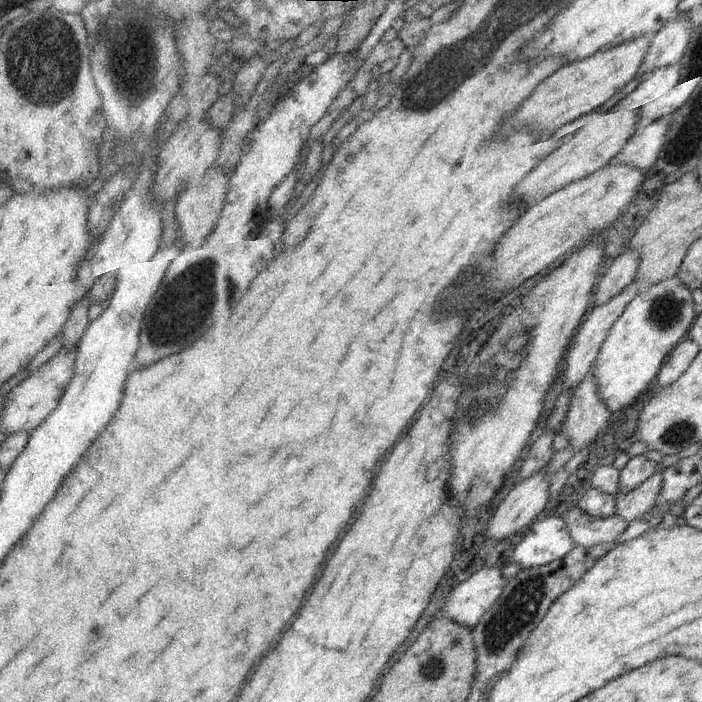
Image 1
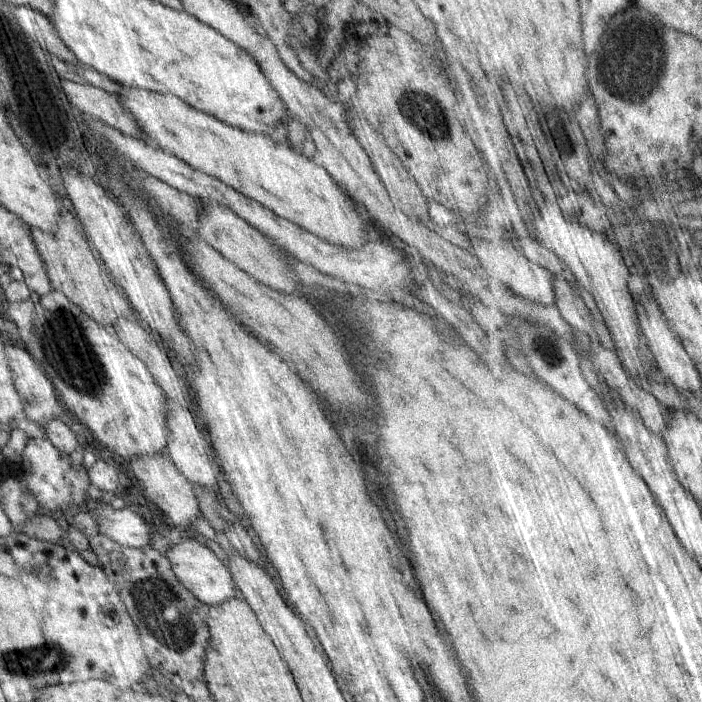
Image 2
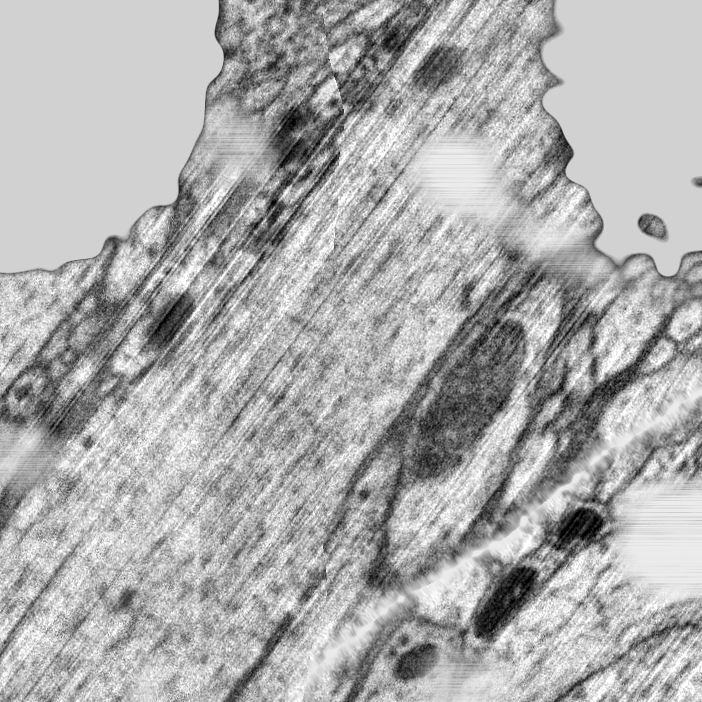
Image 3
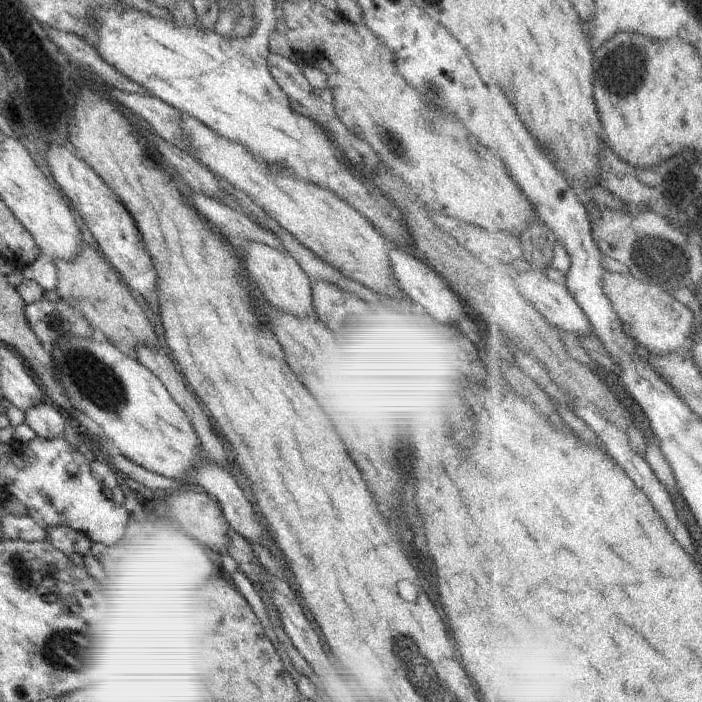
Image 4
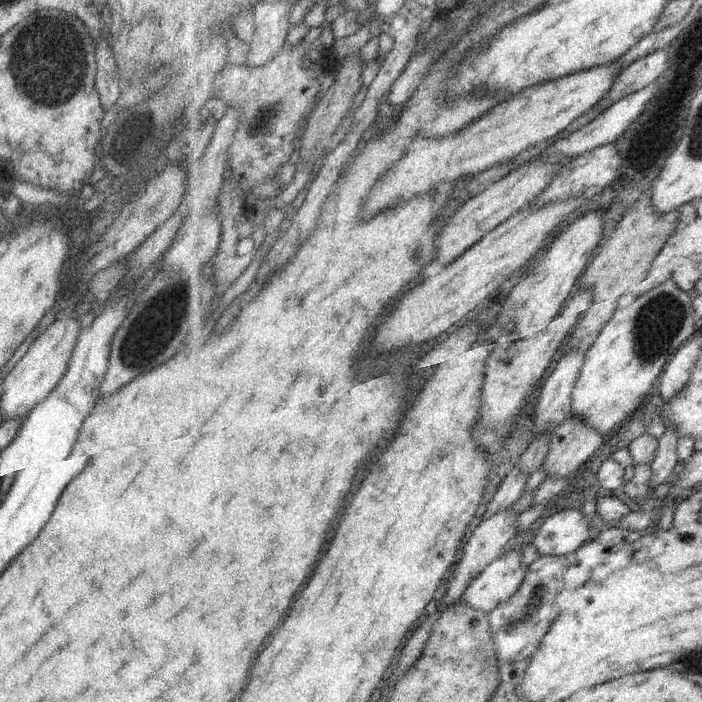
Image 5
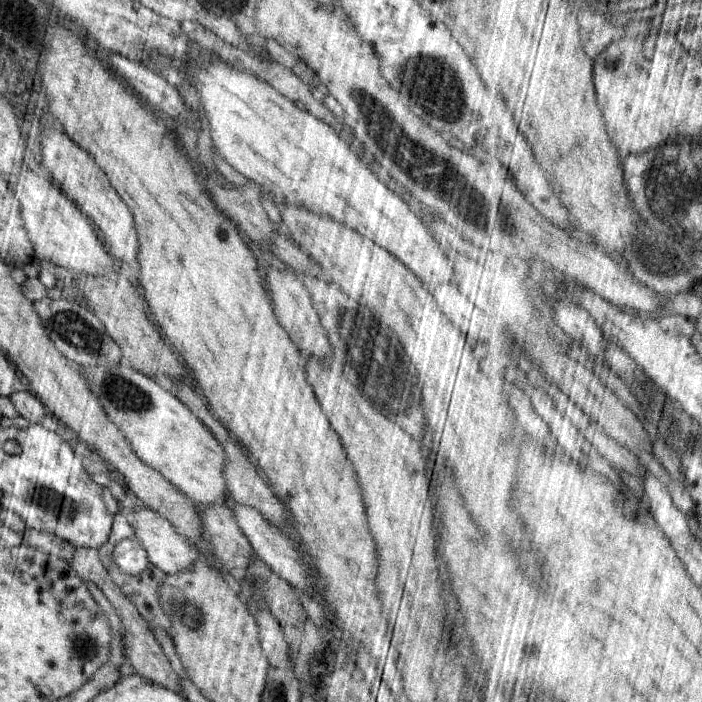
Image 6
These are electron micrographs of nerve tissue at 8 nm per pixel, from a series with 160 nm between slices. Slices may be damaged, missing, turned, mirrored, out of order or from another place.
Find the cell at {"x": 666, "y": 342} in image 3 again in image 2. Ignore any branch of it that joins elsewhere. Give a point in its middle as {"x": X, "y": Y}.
{"x": 30, "y": 384}

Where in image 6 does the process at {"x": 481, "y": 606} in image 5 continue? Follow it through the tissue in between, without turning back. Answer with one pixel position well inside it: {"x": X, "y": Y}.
{"x": 164, "y": 549}

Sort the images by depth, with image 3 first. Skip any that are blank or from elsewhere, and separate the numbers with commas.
3, 1, 5, 2, 4, 6

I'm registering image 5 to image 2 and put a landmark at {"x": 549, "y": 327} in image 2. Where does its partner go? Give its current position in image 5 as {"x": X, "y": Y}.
{"x": 138, "y": 331}

